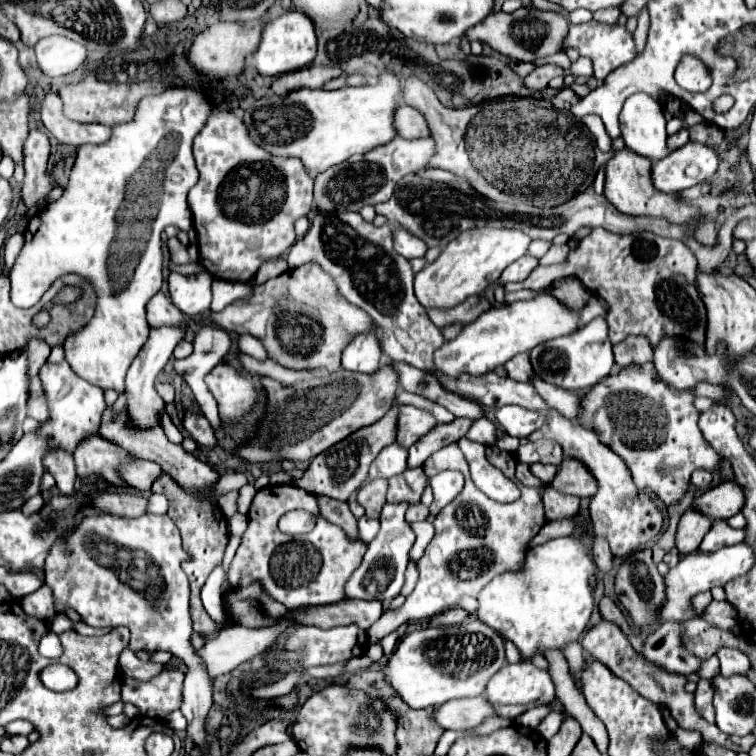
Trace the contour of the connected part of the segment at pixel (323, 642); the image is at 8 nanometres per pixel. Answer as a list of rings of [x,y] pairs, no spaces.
[[[296,626],[286,642],[286,650],[298,650],[300,646],[306,648],[304,654],[304,664],[314,664],[314,666],[326,666],[326,664],[336,664],[336,662],[346,662],[354,654],[352,650],[358,644],[358,626],[338,626],[330,630],[322,630],[316,626]]]

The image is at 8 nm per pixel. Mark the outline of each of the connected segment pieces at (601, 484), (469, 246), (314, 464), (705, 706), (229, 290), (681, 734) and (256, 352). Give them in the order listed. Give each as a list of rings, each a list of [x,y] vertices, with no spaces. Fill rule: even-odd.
[[[560,416],[560,430],[536,430],[536,434],[532,434],[528,440],[538,438],[552,438],[558,444],[562,444],[564,454],[582,460],[598,480],[598,492],[590,502],[590,518],[594,526],[594,536],[606,538],[614,556],[624,558],[638,550],[644,550],[650,544],[650,540],[662,534],[666,516],[658,508],[652,494],[648,490],[640,490],[632,482],[632,474],[624,460],[612,448],[608,448],[608,444],[604,444],[592,430]]]
[[[476,228],[466,230],[452,240],[436,262],[426,264],[414,278],[414,292],[426,308],[450,308],[468,296],[482,294],[490,284],[498,282],[504,268],[528,252],[530,238],[520,230],[510,228]]]
[[[392,406],[388,410],[388,414],[384,418],[380,418],[378,422],[356,430],[348,438],[340,440],[336,446],[330,446],[328,450],[324,450],[322,454],[318,454],[310,462],[308,470],[304,472],[304,476],[296,482],[296,486],[308,490],[310,494],[328,496],[328,498],[346,502],[366,482],[368,468],[370,468],[372,460],[378,456],[378,452],[384,446],[396,442],[396,414],[398,414],[398,406]]]
[[[698,680],[694,692],[694,706],[702,718],[714,722],[714,706],[712,706],[712,686],[710,680]]]
[[[214,280],[212,282],[212,310],[220,312],[224,310],[224,306],[228,306],[230,302],[238,300],[238,298],[246,298],[252,292],[252,284],[248,282],[230,282],[230,280]]]
[[[678,727],[674,732],[674,736],[682,746],[690,750],[699,747],[703,743],[701,734],[694,730],[685,730]]]
[[[248,334],[240,336],[240,350],[242,350],[244,354],[256,358],[256,360],[266,360],[266,358],[268,358],[262,342],[260,342],[258,338],[254,338],[254,336],[248,336]]]

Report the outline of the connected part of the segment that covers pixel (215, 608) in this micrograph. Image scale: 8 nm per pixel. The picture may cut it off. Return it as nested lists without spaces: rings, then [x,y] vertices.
[[[216,566],[202,588],[202,604],[204,604],[206,612],[210,614],[210,618],[220,626],[220,630],[226,626],[226,622],[230,622],[226,618],[224,604],[222,604],[222,592],[220,592],[222,580],[224,580],[224,570],[222,570],[222,566]]]

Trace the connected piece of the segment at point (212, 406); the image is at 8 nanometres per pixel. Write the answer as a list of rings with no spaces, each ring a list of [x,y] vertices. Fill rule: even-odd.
[[[204,324],[204,326],[198,328],[198,332],[196,332],[192,344],[194,344],[194,352],[192,352],[188,358],[184,358],[184,360],[174,360],[174,370],[176,370],[178,374],[182,374],[184,380],[188,382],[188,386],[192,388],[194,398],[196,398],[196,402],[198,402],[202,414],[210,420],[210,426],[214,428],[214,432],[220,432],[222,426],[220,426],[220,418],[218,418],[216,400],[214,400],[212,394],[206,390],[206,386],[204,386],[204,376],[206,376],[214,366],[218,366],[218,364],[224,360],[224,356],[230,352],[232,338],[230,338],[230,334],[228,334],[226,330],[218,328],[216,324]]]

